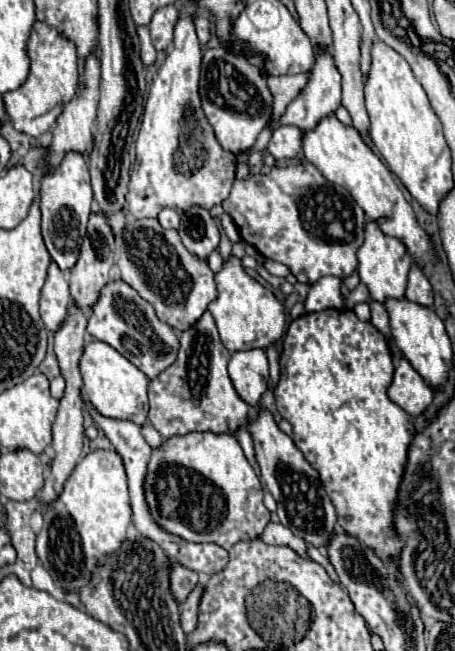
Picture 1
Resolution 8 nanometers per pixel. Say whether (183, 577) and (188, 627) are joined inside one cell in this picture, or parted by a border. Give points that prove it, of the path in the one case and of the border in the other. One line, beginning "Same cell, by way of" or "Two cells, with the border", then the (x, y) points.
Two cells, with the border (180, 603), (183, 603), (187, 599), (187, 596), (189, 596), (190, 591), (193, 591), (193, 588), (198, 584), (198, 581), (200, 579)

